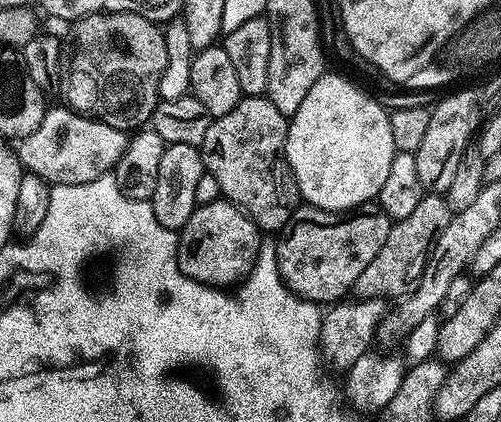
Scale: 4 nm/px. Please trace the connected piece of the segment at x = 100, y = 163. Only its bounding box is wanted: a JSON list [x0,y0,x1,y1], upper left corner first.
[16,109,127,186]

